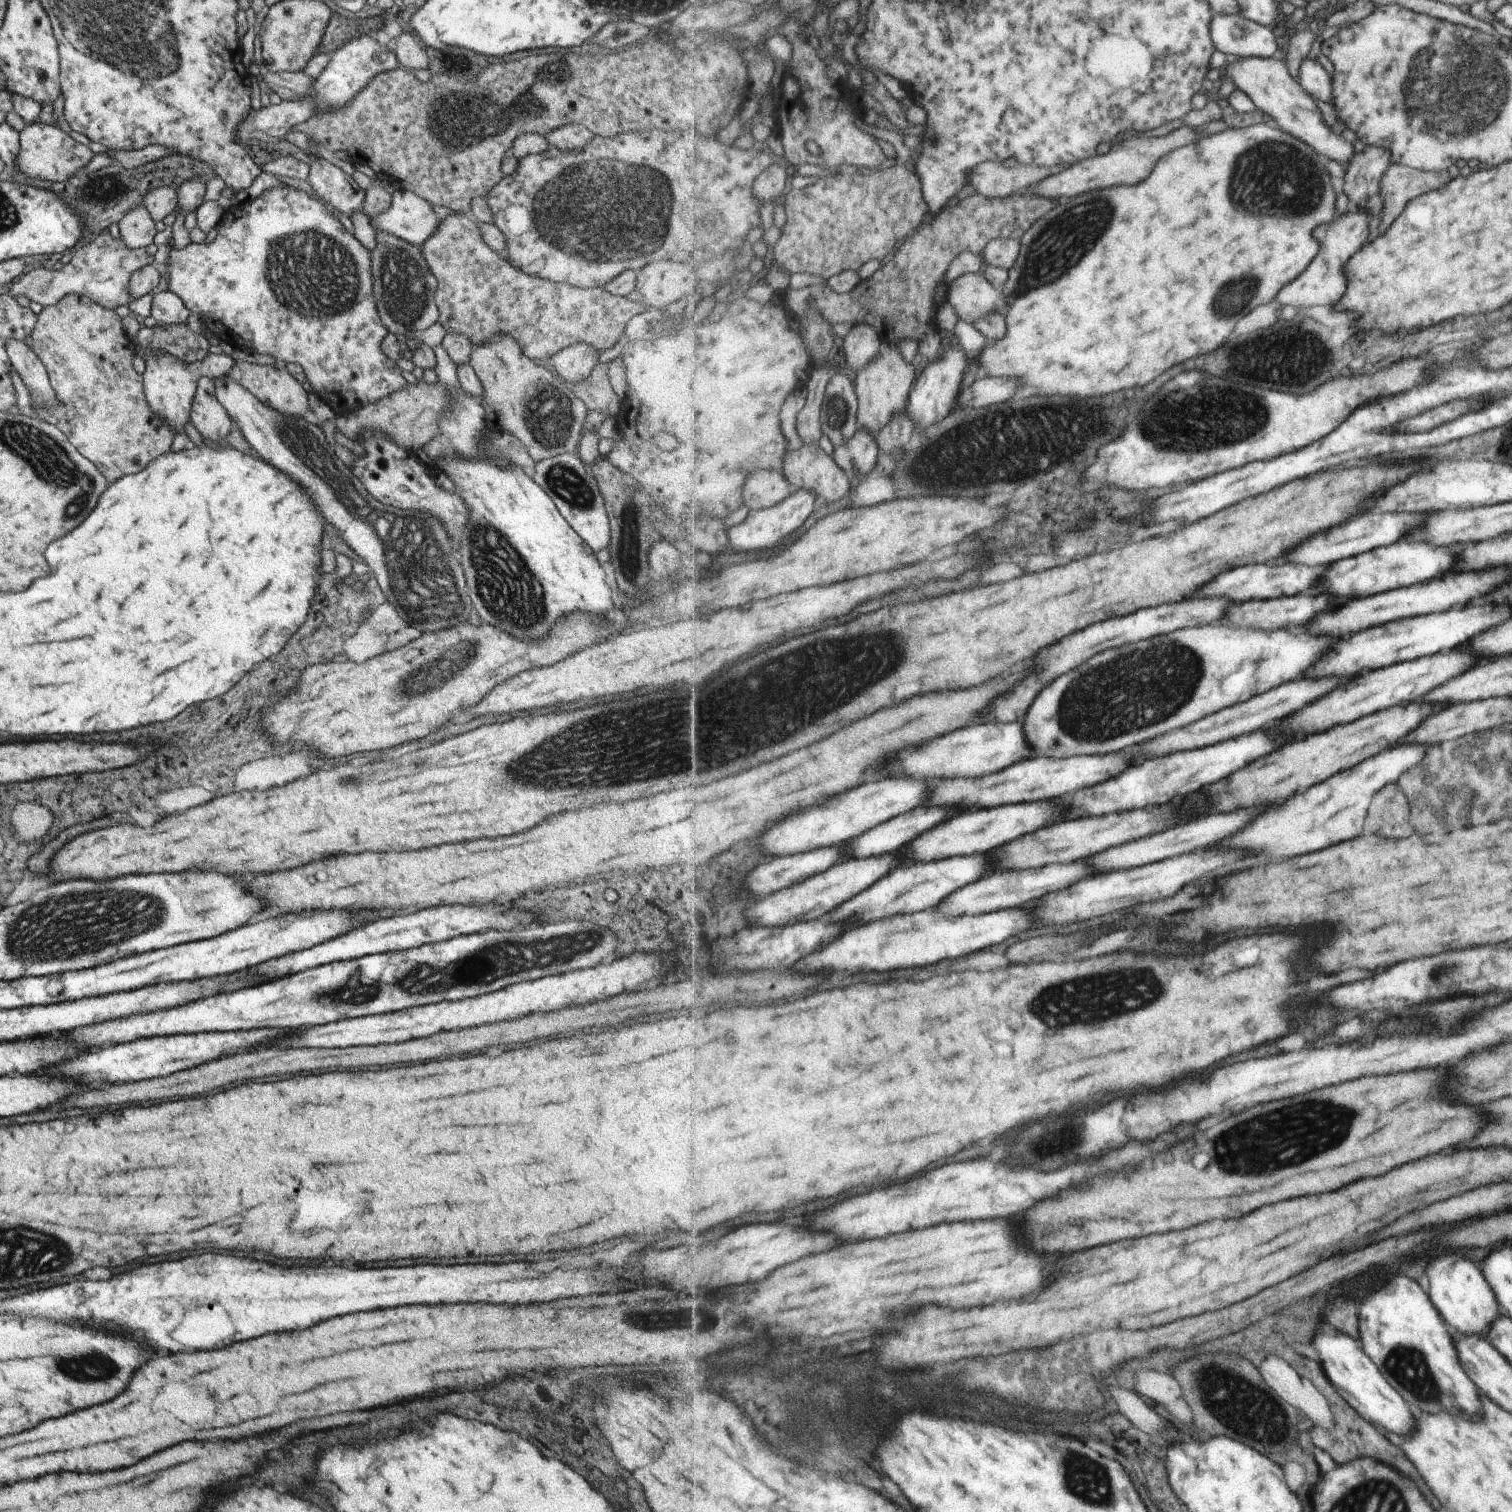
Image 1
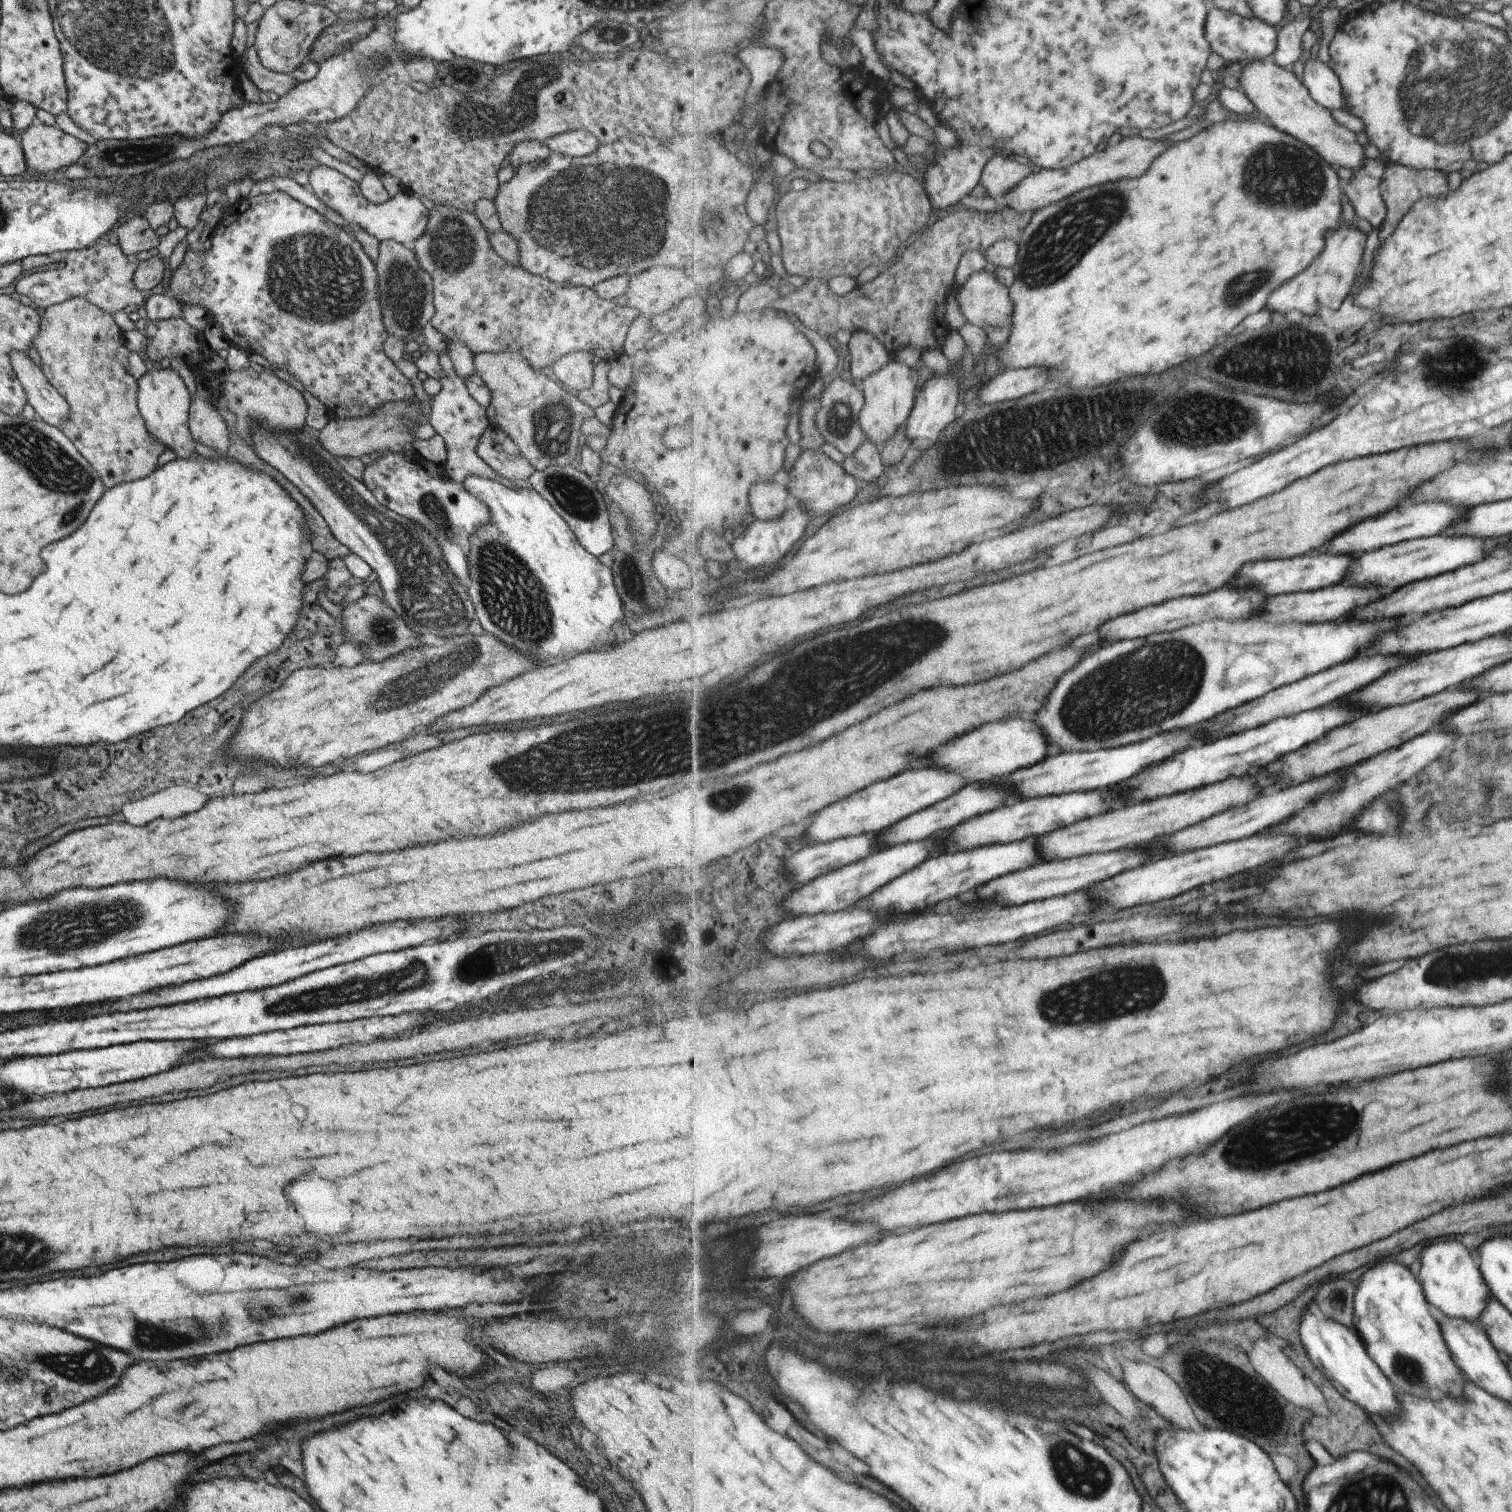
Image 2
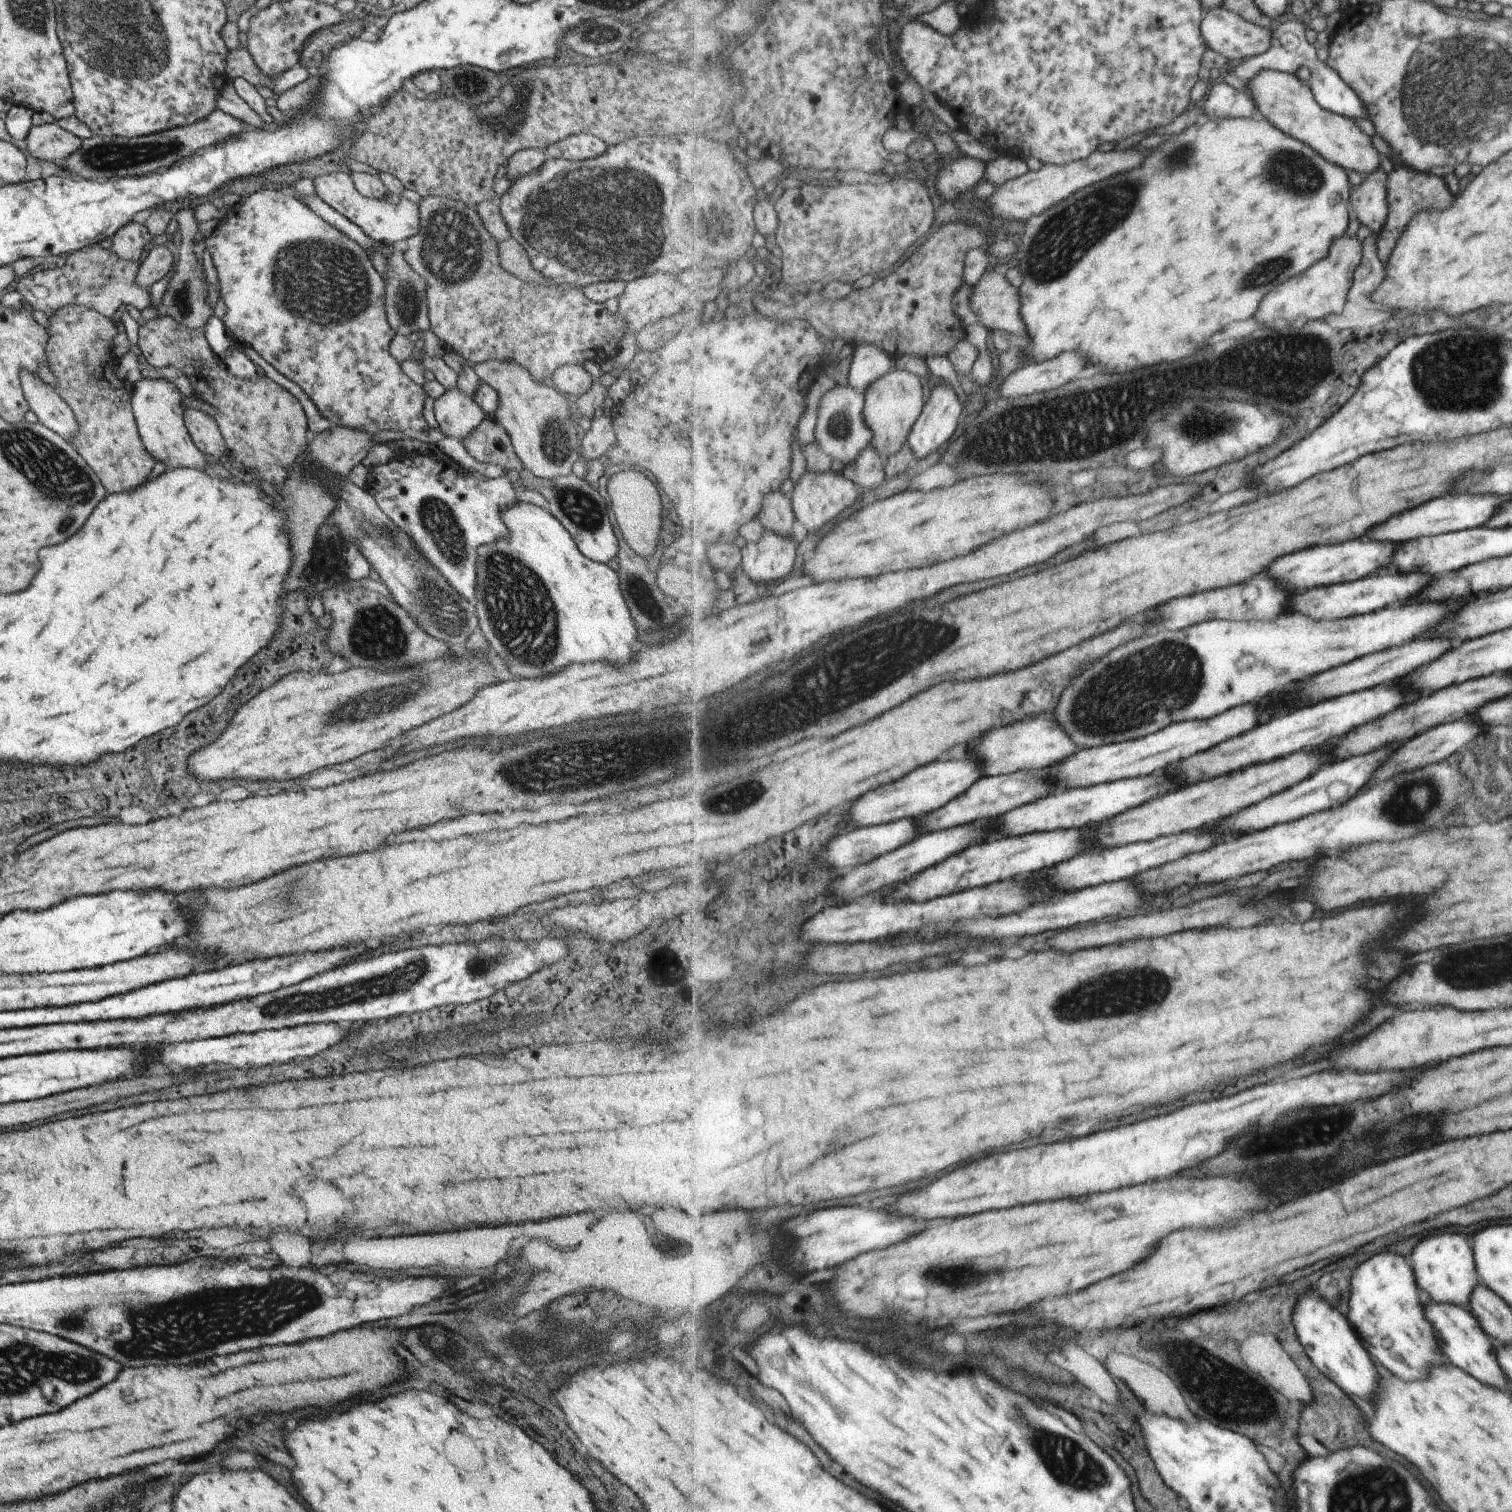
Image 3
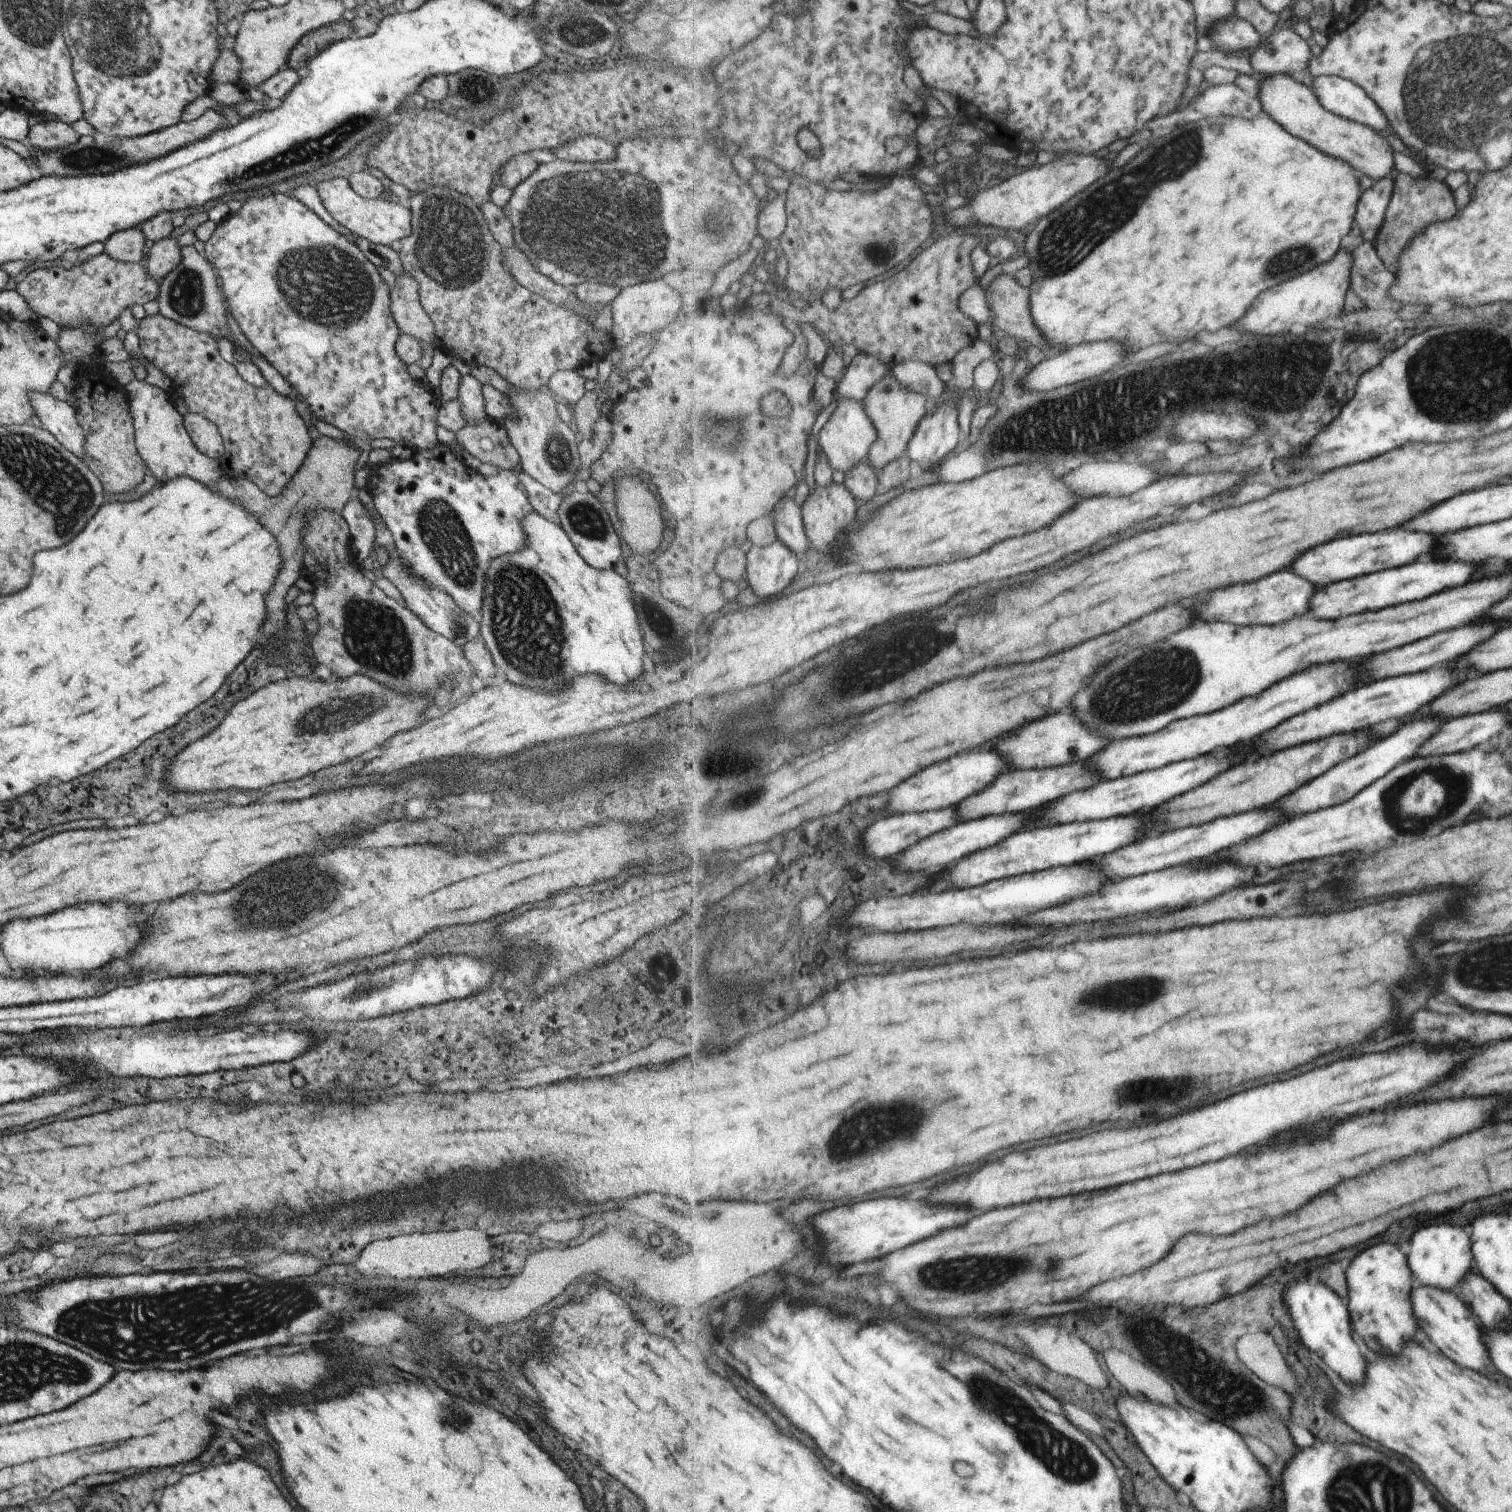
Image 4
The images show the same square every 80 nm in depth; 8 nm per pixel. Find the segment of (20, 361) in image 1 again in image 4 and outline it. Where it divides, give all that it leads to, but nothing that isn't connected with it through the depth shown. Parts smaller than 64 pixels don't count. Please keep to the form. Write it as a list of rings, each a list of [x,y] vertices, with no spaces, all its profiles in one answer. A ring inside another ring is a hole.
[[[29,391],[28,401],[42,428],[49,431],[58,443],[82,460],[84,436],[77,424],[74,408],[65,401],[51,397],[48,392]]]

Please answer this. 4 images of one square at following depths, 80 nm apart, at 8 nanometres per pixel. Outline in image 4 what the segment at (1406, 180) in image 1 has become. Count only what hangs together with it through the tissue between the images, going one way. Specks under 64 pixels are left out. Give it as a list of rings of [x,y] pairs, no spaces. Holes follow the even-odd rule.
[[[1399,173],[1392,182],[1391,196],[1384,212],[1384,221],[1381,223],[1376,237],[1373,239],[1374,249],[1376,250],[1379,260],[1383,263],[1384,268],[1394,274],[1396,271],[1395,260],[1397,260],[1397,254],[1402,251],[1406,242],[1413,235],[1421,232],[1421,228],[1423,228],[1427,222],[1447,220],[1447,218],[1451,218],[1453,214],[1455,214],[1455,206],[1453,206],[1453,200],[1451,200],[1451,192],[1449,192],[1444,181],[1431,179],[1427,175],[1424,177],[1412,178],[1408,174]]]

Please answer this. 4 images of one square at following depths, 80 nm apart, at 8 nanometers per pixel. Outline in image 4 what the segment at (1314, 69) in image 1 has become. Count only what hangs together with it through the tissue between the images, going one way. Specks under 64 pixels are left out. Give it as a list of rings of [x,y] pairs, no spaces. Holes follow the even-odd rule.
[[[1316,75],[1313,90],[1331,112],[1375,130],[1392,132],[1384,114],[1353,81],[1337,75]]]

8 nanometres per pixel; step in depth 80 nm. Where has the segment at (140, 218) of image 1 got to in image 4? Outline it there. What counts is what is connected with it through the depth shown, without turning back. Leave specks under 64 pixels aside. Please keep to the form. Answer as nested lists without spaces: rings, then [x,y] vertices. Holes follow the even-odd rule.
[[[137,227],[114,232],[103,244],[104,251],[116,261],[138,264],[143,262],[148,246],[141,229]]]

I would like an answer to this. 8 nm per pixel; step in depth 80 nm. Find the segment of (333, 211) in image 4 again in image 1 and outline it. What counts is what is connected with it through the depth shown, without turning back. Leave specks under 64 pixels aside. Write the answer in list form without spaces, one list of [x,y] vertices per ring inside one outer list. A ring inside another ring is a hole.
[[[321,157],[308,164],[307,182],[320,198],[348,217],[365,210],[363,190],[351,176]],[[396,189],[389,206],[368,221],[374,232],[387,232],[419,247],[439,224],[431,207],[431,203],[413,192]]]

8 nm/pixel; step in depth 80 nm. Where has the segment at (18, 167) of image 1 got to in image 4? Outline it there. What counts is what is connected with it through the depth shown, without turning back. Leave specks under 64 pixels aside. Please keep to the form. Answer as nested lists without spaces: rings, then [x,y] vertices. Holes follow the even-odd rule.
[[[59,120],[40,121],[28,128],[26,144],[33,151],[57,151],[77,143],[79,136],[67,123]]]

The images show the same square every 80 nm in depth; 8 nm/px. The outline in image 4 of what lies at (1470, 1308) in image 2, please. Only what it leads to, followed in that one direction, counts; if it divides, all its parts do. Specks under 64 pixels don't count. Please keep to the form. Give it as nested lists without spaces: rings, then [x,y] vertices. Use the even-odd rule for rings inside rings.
[[[1449,1224],[1423,1226],[1409,1238],[1407,1246],[1408,1265],[1419,1286],[1453,1292],[1453,1288],[1457,1288],[1471,1268],[1469,1238],[1461,1227],[1455,1228]]]

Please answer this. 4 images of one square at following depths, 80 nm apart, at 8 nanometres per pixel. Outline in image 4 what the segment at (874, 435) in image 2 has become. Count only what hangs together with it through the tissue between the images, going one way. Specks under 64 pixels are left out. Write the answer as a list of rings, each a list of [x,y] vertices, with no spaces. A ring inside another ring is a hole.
[[[887,375],[871,387],[863,403],[878,432],[877,440],[870,448],[869,460],[880,472],[891,461],[901,458],[907,452],[920,420],[927,414],[927,396],[910,391],[896,376]]]

